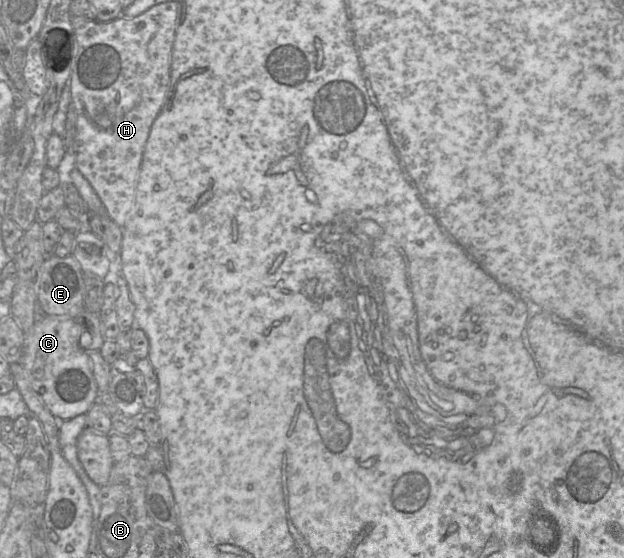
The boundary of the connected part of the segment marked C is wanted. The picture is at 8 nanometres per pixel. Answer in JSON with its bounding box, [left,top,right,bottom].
[18,315,98,420]

